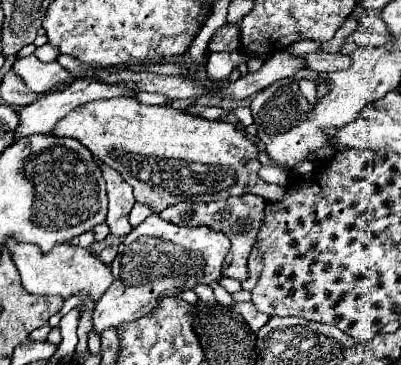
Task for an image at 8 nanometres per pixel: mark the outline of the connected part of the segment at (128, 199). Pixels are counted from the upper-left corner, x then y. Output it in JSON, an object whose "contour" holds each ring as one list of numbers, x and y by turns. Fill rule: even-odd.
{"contour":[[101,165,101,169,107,181,107,195,109,195,109,213,105,223,109,225,113,237,125,237,131,233,129,213,135,205,133,187,129,187,115,169,109,169,107,165]]}

